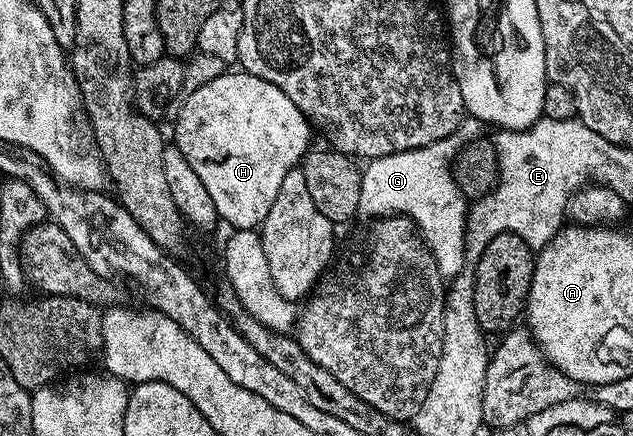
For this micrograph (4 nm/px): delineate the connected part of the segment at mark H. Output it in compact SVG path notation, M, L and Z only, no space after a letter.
M225 72L218 80L202 84L198 92L184 99L174 119L174 145L186 158L186 164L197 173L198 180L202 180L206 192L210 192L210 200L214 200L214 208L218 208L221 219L237 230L256 230L266 220L270 204L274 204L274 196L278 196L278 188L282 188L282 180L286 180L286 172L297 169L310 150L310 123L282 88L253 74L239 73Z

